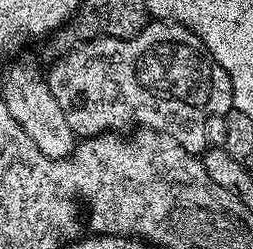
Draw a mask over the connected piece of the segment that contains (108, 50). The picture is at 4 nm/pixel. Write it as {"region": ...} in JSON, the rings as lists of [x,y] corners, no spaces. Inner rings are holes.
{"region":[[[153,20],[138,35],[134,35],[130,39],[114,39],[113,37],[93,37],[91,41],[81,41],[71,51],[64,54],[63,57],[55,58],[51,62],[52,70],[47,70],[48,86],[54,95],[54,99],[58,99],[58,107],[62,107],[62,115],[66,115],[66,123],[70,123],[72,132],[77,138],[98,137],[102,133],[111,133],[113,131],[124,131],[127,125],[131,127],[143,127],[145,129],[156,129],[159,133],[170,135],[170,139],[174,139],[182,147],[186,147],[186,151],[200,155],[204,150],[209,148],[208,141],[208,124],[211,123],[212,117],[227,114],[232,109],[232,88],[230,87],[230,75],[222,68],[222,66],[214,60],[210,55],[210,51],[202,43],[202,39],[198,35],[194,35],[185,27],[185,25],[177,25],[170,21]]]}

